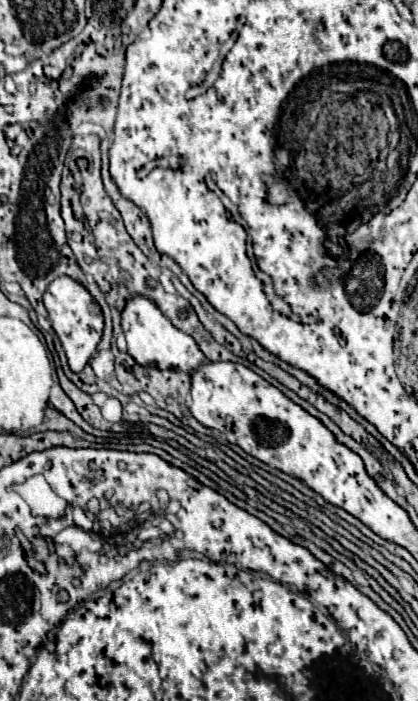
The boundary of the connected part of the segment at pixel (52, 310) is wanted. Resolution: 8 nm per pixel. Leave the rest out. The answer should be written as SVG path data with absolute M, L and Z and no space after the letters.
M58 276L46 290L44 294L44 306L48 310L48 318L50 324L54 328L54 332L58 334L62 346L66 348L66 358L68 358L68 366L72 372L80 372L92 352L96 350L100 338L102 338L102 328L104 328L104 316L100 306L94 302L94 298L88 294L88 290L84 286L80 286L78 282L74 282L68 276Z

